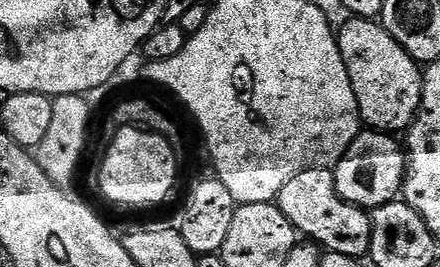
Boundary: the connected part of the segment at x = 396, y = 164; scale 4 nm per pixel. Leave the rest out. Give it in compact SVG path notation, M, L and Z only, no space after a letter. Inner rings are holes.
M363 131L353 139L349 151L345 151L345 155L333 167L337 191L341 199L358 205L360 209L370 211L396 200L402 194L403 179L407 176L407 155L404 146L400 142L398 145L395 141L398 140L392 134L378 131Z

